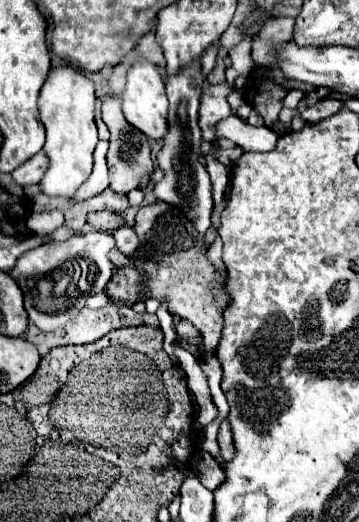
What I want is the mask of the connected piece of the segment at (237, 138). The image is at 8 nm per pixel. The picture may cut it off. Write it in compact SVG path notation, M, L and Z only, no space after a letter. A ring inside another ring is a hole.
M230 114L216 124L216 138L212 146L216 146L220 138L230 138L243 151L252 152L270 152L274 150L278 140L278 136L270 128L248 126L236 114Z

